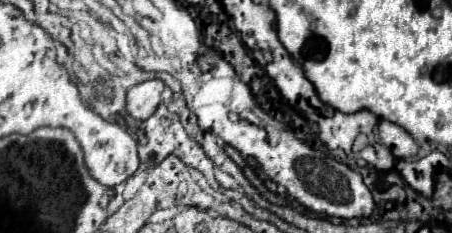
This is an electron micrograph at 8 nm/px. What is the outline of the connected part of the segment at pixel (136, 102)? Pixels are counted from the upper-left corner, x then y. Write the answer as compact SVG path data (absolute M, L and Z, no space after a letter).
M159 79L145 81L145 83L131 87L127 91L127 113L139 121L149 119L155 113L157 105L161 103L163 89L165 89L165 85Z

